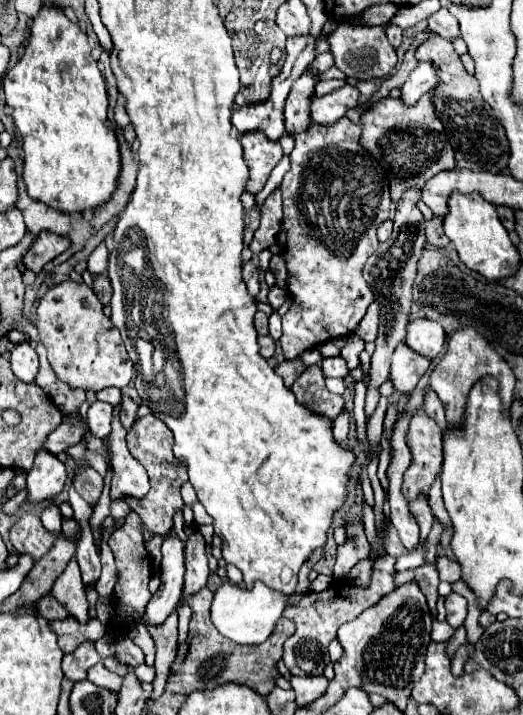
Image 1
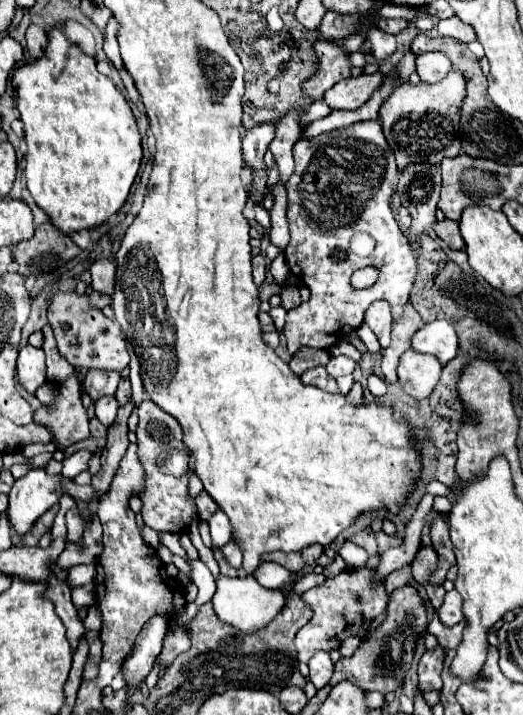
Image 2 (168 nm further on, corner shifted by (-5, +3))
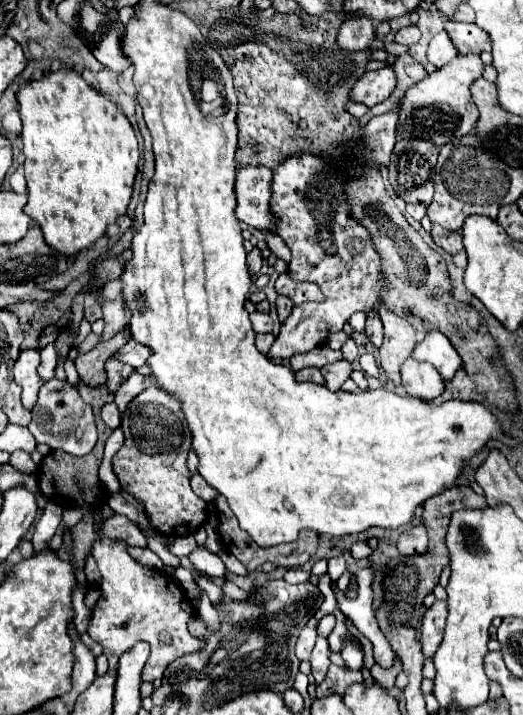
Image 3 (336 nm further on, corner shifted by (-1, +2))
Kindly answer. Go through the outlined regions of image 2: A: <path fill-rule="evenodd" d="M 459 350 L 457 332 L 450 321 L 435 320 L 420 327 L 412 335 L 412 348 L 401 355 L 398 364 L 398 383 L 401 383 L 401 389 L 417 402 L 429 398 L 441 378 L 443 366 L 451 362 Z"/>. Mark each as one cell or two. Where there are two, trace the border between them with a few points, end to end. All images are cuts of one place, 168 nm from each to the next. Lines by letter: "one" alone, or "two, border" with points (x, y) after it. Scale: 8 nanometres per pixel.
A: two, border (412, 349), (432, 354), (442, 366)

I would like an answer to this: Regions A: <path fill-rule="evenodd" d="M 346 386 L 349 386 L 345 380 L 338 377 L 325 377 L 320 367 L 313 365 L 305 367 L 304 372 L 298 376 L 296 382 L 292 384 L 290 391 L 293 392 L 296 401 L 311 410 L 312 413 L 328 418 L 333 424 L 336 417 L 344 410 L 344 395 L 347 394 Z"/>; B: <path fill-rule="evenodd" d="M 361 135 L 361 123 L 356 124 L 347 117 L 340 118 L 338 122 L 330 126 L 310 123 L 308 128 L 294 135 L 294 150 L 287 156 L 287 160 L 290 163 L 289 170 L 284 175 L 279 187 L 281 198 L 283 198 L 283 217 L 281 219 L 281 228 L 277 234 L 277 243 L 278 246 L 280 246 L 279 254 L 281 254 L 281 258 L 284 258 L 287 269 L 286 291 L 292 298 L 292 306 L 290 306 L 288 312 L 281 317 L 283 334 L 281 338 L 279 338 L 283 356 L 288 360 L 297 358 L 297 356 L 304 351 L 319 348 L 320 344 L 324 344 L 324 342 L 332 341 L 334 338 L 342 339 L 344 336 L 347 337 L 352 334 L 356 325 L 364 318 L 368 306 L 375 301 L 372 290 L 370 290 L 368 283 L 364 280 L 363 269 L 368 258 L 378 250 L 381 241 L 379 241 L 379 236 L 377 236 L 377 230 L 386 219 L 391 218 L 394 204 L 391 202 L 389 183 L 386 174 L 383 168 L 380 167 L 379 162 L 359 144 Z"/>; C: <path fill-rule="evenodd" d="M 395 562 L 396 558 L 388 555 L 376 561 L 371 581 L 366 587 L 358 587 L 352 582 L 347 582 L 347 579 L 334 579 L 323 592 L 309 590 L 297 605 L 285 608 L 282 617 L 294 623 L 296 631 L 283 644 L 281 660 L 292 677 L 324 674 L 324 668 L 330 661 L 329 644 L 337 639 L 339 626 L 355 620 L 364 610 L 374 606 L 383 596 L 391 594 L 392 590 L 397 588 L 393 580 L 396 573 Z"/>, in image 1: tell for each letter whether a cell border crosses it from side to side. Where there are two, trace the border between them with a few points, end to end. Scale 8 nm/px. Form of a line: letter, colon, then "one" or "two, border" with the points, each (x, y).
A: two, border (325, 377), (325, 387), (329, 391), (343, 395)
B: one
C: one

